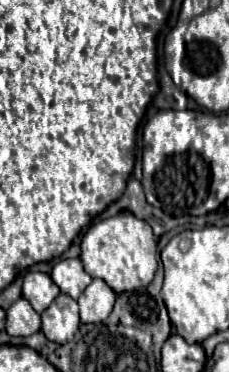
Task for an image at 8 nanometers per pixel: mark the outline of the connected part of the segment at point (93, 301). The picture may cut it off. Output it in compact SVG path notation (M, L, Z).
M93 279L77 301L81 307L81 323L101 323L115 305L115 291L103 279Z

